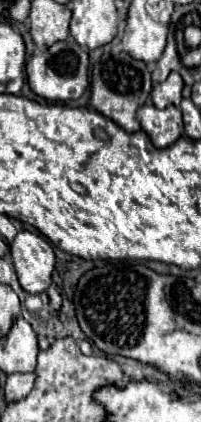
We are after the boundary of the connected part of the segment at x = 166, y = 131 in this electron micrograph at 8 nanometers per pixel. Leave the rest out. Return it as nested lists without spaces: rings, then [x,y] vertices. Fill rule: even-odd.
[[[148,102],[138,110],[138,122],[142,124],[142,130],[148,134],[152,144],[158,148],[174,144],[184,134],[182,114],[176,106],[158,110],[154,104]]]

